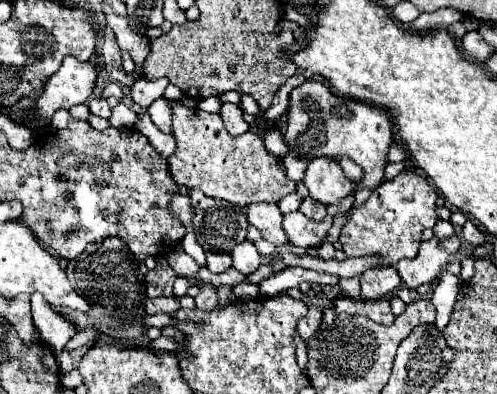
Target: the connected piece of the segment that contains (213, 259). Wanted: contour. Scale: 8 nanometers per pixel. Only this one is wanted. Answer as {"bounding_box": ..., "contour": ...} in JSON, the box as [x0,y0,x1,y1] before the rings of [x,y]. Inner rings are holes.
{"bounding_box":[206,253,232,273],"contour":[[[206,253],[206,259],[208,259],[206,267],[212,273],[222,273],[232,265],[232,257],[228,253]]]}

